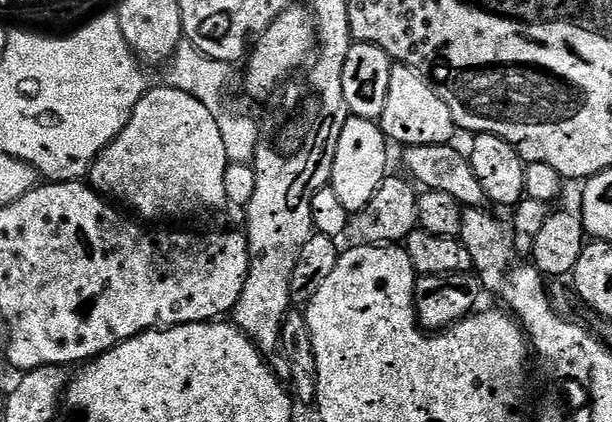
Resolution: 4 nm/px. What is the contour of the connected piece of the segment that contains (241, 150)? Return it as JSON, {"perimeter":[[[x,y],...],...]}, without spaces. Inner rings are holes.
{"perimeter":[[[184,44],[171,59],[169,69],[171,69],[169,85],[181,92],[189,92],[189,96],[197,96],[197,100],[201,100],[201,104],[205,104],[205,108],[213,112],[217,128],[221,128],[221,136],[225,140],[228,162],[254,163],[259,143],[259,122],[251,119],[243,111],[241,103],[227,102],[227,81],[231,78],[232,67],[228,63],[206,58],[195,46]]]}

